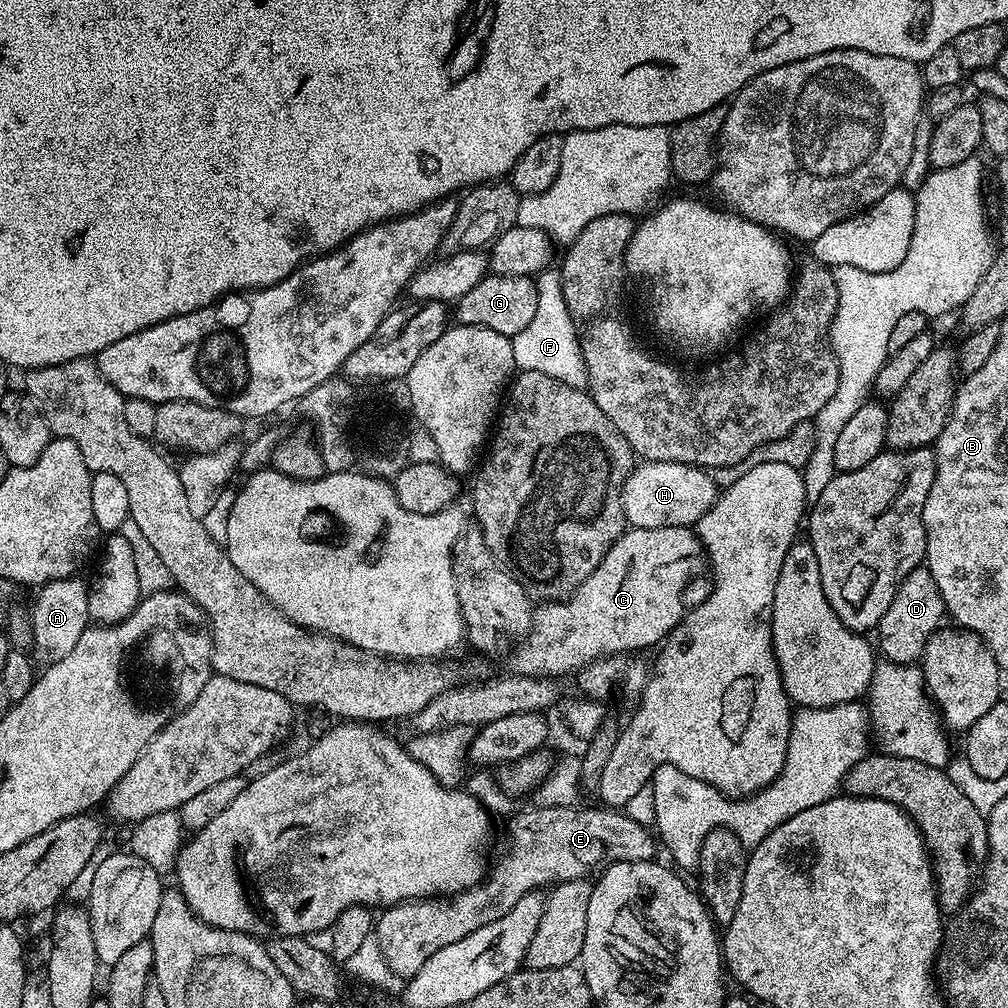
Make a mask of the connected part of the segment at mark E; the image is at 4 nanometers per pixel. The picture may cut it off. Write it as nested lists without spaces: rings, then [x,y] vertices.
[[[604,806],[531,807],[517,816],[507,817],[504,853],[493,864],[491,861],[479,884],[447,898],[406,900],[402,904],[393,904],[375,917],[374,935],[382,950],[382,958],[386,958],[394,974],[405,978],[418,974],[418,969],[437,950],[443,950],[450,946],[450,942],[458,942],[458,938],[466,938],[466,934],[474,934],[474,930],[502,918],[502,914],[507,914],[518,898],[544,886],[540,884],[552,886],[562,880],[583,880],[591,868],[599,869],[618,862],[657,859],[657,837],[651,831],[648,833],[634,817],[627,816],[627,811],[609,810]]]

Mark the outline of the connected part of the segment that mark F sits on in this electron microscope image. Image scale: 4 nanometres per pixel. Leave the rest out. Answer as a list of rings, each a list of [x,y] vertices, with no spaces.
[[[545,270],[535,277],[538,290],[538,311],[526,330],[520,330],[516,336],[511,337],[514,346],[514,362],[517,369],[522,372],[537,372],[550,374],[550,378],[558,378],[558,382],[566,382],[566,386],[584,388],[588,382],[588,375],[584,369],[584,359],[580,353],[580,337],[578,335],[577,321],[573,320],[570,310],[566,306],[566,294],[562,294],[562,278],[559,271]]]

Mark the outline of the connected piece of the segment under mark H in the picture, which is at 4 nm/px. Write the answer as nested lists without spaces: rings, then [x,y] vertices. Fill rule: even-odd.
[[[644,460],[633,467],[632,473],[626,478],[622,490],[622,506],[625,521],[634,528],[665,528],[666,526],[682,526],[687,528],[695,525],[697,520],[714,506],[718,495],[718,485],[705,469],[696,468],[693,464],[678,462],[662,462],[661,460]]]

